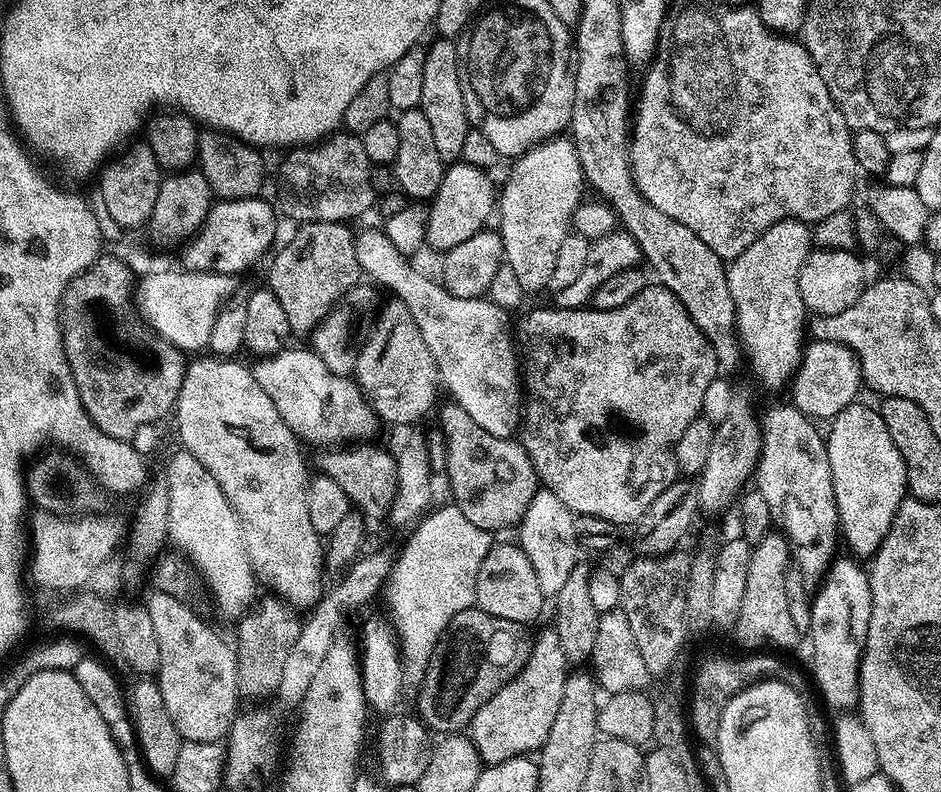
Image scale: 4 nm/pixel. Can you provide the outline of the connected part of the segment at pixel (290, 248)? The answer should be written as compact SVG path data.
M314 220L301 223L297 228L300 229L273 258L268 268L266 286L274 298L282 302L282 310L286 310L293 333L299 334L303 328L315 328L348 289L361 283L362 273L356 257L354 234L348 230L347 223Z

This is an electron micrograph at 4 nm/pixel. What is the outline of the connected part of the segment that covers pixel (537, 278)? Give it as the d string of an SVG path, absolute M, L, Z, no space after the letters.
M568 138L543 140L521 156L515 157L513 164L516 165L509 170L504 189L501 192L499 189L498 192L498 216L500 212L498 231L504 251L502 260L510 266L510 270L518 278L518 286L522 286L525 293L540 291L543 293L550 282L550 274L554 270L554 258L558 256L562 238L570 234L574 210L585 199L586 181L582 174L582 166L578 162L578 150Z

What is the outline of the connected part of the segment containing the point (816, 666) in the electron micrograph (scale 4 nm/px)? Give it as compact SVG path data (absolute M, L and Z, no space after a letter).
M833 559L824 573L822 583L815 589L816 597L813 595L810 600L812 613L810 626L806 630L806 636L812 639L812 676L825 702L837 710L855 709L860 699L860 655L864 652L864 636L868 632L872 605L867 571L863 567L860 569L855 559L847 559Z

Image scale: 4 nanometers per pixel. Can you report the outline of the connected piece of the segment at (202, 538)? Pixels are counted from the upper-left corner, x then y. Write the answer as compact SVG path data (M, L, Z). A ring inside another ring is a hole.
M176 450L176 453L168 460L166 469L168 478L168 534L167 539L177 544L179 551L190 561L191 567L198 573L199 579L208 583L216 604L228 616L239 617L248 611L253 603L258 581L252 573L252 567L246 554L246 546L242 542L242 530L240 519L236 517L236 511L232 504L222 492L222 486L214 480L214 474L194 458L194 454L183 450Z

